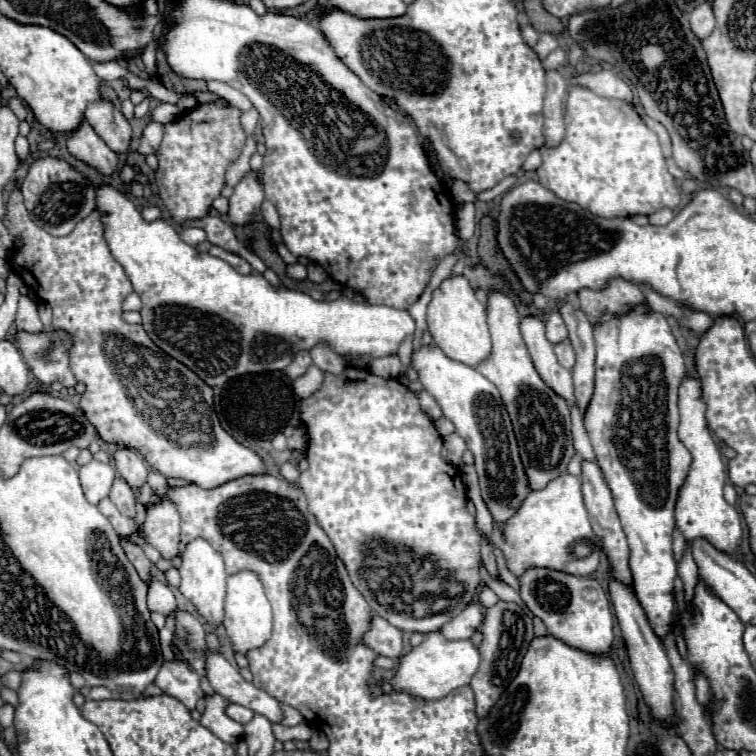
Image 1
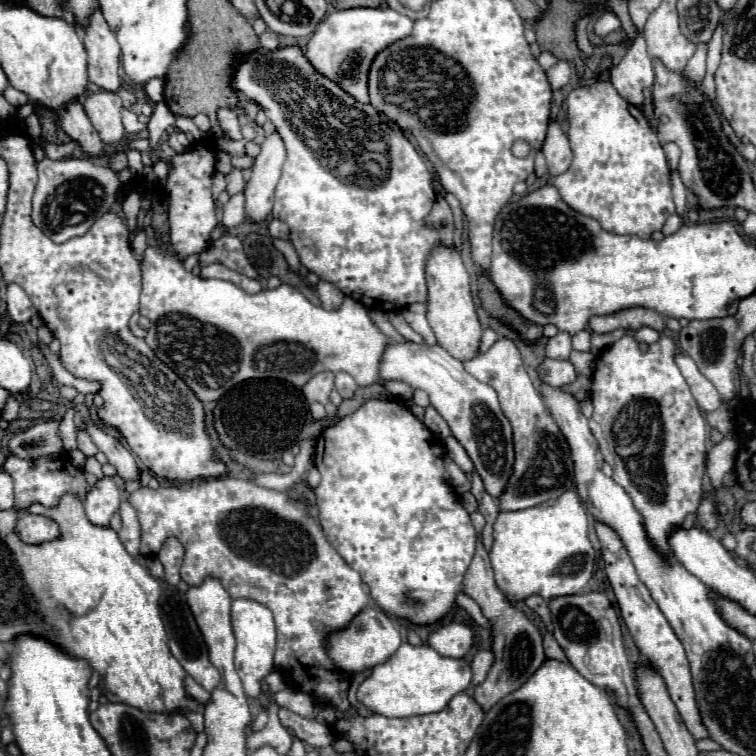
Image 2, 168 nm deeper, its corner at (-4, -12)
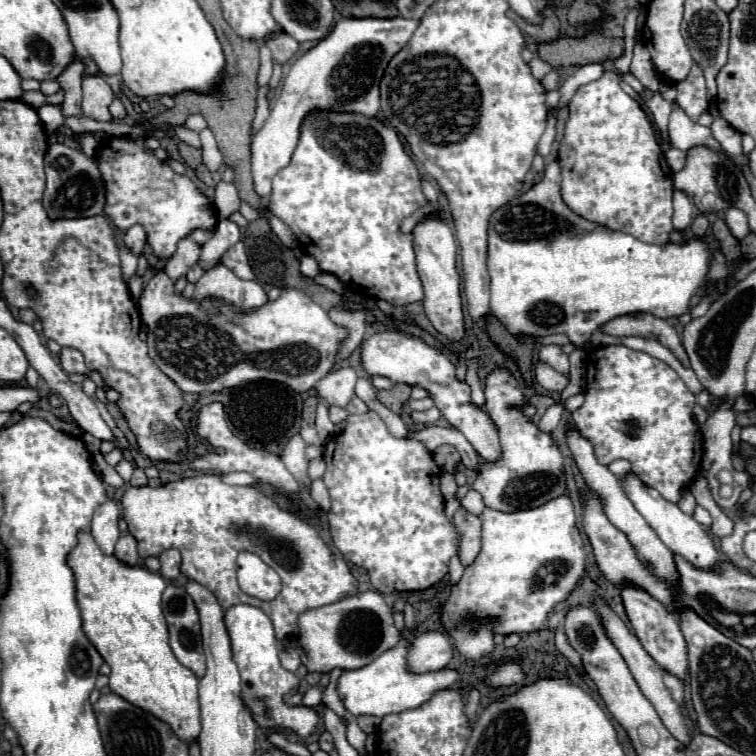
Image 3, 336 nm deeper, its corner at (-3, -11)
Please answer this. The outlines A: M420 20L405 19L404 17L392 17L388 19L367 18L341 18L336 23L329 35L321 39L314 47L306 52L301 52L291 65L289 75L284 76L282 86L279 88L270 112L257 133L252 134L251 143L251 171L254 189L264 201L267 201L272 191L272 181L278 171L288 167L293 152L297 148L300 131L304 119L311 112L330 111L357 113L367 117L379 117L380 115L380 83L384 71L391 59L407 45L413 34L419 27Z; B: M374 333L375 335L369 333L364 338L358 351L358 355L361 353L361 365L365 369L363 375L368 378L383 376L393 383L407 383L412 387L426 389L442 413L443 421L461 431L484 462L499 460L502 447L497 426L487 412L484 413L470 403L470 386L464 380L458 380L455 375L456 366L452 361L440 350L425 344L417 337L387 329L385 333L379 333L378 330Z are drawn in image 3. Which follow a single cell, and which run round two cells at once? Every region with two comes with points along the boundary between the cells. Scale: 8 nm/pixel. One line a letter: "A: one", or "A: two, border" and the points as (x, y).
A: one
B: one

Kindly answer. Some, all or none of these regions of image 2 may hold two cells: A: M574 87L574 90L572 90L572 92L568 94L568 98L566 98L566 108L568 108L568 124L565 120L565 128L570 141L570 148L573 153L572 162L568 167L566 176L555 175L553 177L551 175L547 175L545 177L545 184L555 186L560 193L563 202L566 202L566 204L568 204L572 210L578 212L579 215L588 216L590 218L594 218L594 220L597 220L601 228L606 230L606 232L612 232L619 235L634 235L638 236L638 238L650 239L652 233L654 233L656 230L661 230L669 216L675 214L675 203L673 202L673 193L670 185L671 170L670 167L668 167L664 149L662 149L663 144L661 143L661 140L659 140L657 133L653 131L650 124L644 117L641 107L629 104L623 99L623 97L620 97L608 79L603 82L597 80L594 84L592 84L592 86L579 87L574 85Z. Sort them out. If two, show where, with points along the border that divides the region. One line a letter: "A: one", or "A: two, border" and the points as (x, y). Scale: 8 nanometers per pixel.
A: one

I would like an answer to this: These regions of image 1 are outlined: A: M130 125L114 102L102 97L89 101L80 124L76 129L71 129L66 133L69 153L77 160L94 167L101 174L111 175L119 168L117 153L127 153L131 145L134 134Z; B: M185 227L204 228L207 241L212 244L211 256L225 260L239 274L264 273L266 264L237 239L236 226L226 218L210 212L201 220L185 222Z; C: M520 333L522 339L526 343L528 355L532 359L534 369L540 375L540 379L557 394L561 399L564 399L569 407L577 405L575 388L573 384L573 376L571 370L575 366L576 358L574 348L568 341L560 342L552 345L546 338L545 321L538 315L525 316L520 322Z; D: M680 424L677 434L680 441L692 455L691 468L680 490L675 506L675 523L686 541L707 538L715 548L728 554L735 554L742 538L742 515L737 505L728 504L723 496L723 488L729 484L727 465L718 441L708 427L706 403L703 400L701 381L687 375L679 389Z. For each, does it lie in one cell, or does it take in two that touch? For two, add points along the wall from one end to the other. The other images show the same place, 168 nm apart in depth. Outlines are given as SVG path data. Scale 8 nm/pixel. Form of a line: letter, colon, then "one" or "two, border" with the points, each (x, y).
A: two, border (82, 118), (91, 125), (95, 133), (116, 153)
B: two, border (212, 245), (219, 246), (243, 257), (254, 271)
C: two, border (554, 345), (553, 354), (557, 361), (570, 371)
D: one

